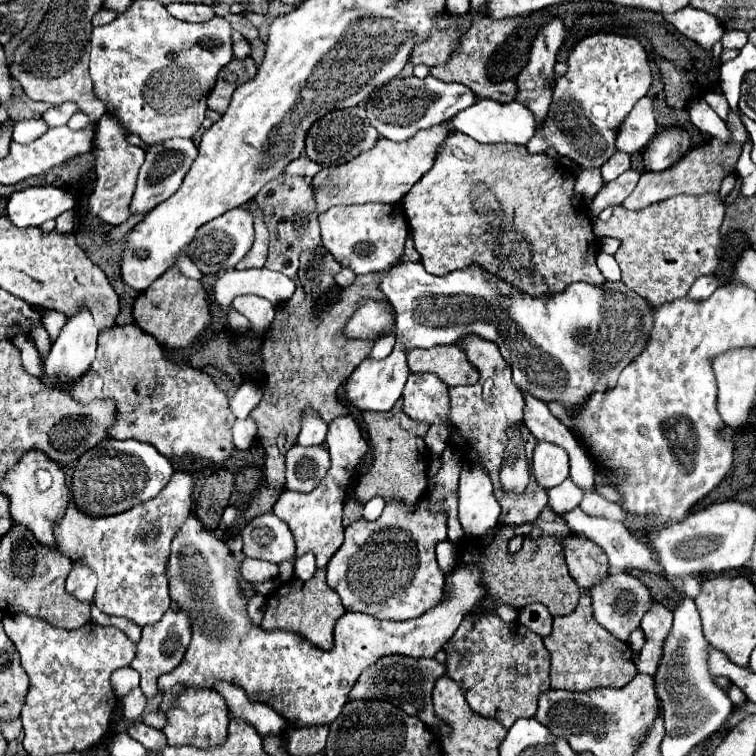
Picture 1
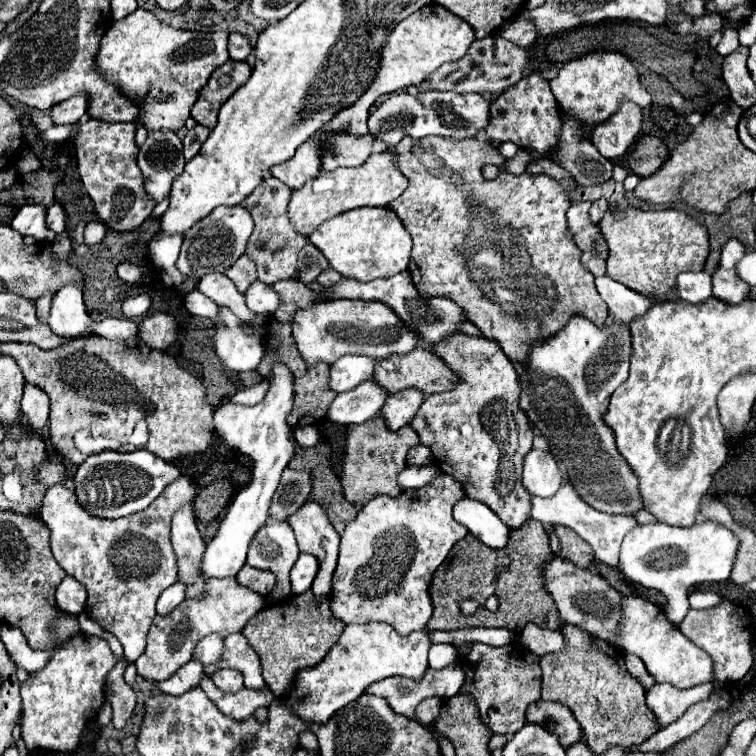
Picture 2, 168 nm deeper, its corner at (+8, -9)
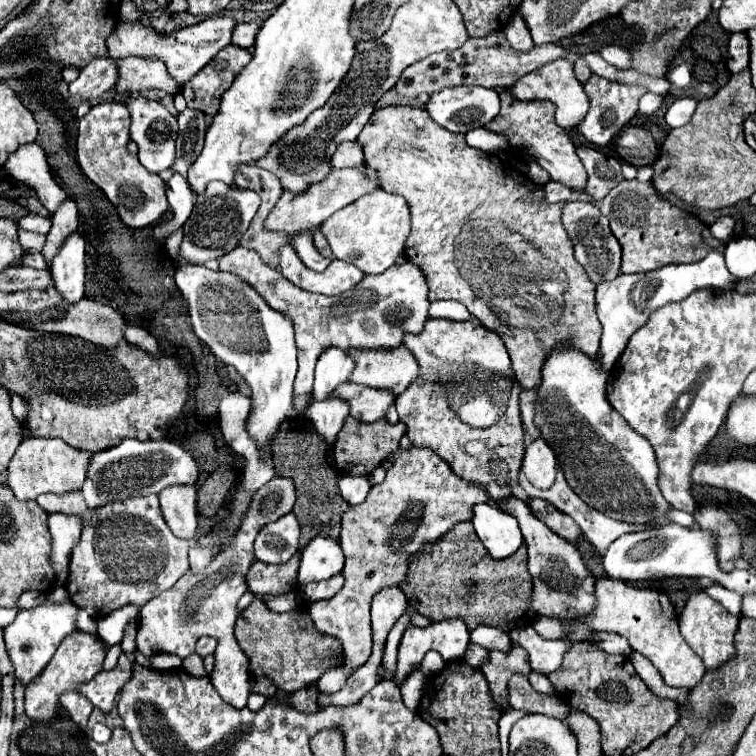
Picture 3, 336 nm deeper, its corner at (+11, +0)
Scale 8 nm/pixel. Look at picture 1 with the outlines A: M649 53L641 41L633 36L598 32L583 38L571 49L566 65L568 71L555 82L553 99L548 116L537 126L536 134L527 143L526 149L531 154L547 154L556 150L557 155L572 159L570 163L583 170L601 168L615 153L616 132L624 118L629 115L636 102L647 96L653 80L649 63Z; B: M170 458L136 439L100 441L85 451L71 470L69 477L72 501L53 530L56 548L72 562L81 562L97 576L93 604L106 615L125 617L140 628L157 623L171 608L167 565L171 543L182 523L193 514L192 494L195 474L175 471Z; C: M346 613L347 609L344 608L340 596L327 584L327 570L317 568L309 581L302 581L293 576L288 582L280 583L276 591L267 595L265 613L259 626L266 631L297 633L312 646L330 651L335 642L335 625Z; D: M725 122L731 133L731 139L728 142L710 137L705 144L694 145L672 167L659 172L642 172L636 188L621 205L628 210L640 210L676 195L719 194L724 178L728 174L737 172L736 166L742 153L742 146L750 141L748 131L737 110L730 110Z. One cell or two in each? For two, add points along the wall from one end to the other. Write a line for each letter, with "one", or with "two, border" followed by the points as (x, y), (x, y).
A: one
B: two, border (174, 472), (163, 489), (153, 498), (118, 513), (93, 516), (71, 501)
C: one
D: one

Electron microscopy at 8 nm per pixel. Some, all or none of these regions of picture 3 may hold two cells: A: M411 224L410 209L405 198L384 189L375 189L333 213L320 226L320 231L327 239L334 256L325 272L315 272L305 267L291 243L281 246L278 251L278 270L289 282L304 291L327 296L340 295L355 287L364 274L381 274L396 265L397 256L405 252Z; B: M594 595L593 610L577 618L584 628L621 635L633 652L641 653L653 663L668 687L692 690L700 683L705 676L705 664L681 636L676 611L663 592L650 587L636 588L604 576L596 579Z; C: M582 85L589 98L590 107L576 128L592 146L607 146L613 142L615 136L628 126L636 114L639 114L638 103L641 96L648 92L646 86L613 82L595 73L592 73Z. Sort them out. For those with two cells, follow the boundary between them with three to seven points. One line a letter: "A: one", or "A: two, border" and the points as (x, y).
A: two, border (334, 258), (352, 262), (364, 273)
B: one
C: one

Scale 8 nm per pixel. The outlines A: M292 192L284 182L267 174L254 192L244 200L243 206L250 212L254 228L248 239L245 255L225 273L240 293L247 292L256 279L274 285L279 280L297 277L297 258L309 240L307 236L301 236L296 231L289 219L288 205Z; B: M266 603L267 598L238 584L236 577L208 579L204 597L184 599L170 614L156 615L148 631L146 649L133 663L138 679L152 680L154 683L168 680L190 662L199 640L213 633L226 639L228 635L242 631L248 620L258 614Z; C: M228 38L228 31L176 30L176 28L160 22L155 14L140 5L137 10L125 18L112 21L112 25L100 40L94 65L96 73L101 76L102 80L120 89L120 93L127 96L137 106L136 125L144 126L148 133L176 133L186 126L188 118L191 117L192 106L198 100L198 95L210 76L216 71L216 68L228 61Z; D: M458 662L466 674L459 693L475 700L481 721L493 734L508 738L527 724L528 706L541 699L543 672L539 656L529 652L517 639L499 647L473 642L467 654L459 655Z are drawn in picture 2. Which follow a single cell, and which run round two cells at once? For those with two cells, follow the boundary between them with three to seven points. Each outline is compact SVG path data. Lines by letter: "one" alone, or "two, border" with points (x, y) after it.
A: two, border (245, 255), (255, 263), (257, 278)
B: one
C: one
D: one

